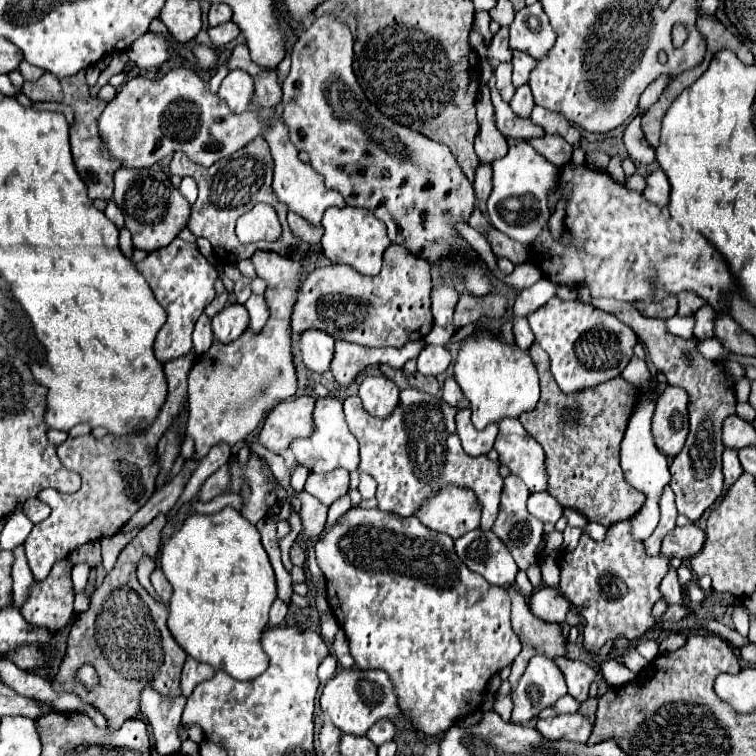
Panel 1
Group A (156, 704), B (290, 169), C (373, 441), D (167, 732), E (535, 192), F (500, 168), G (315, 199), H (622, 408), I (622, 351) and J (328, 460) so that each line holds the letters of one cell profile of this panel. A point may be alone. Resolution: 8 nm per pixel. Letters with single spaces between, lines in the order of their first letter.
A D
B G
C
E F
H
I
J

